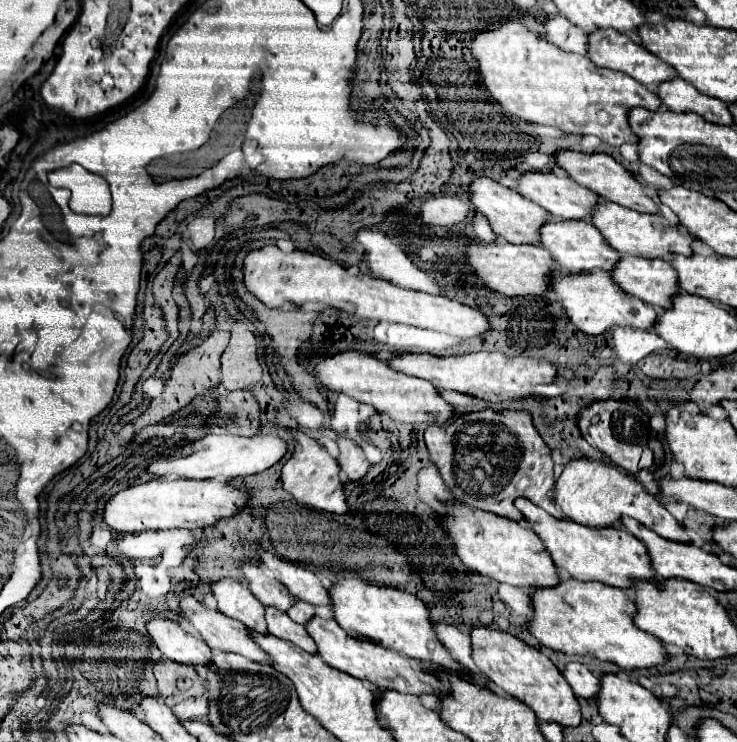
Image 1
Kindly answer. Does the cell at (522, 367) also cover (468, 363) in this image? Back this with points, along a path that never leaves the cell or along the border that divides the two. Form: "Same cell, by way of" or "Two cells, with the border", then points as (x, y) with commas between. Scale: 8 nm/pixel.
Same cell, by way of (495, 383)

